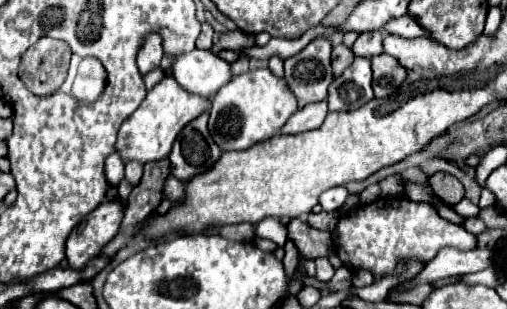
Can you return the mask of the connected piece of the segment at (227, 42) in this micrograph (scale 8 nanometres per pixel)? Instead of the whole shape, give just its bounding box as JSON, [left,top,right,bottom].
[210,30,255,54]

